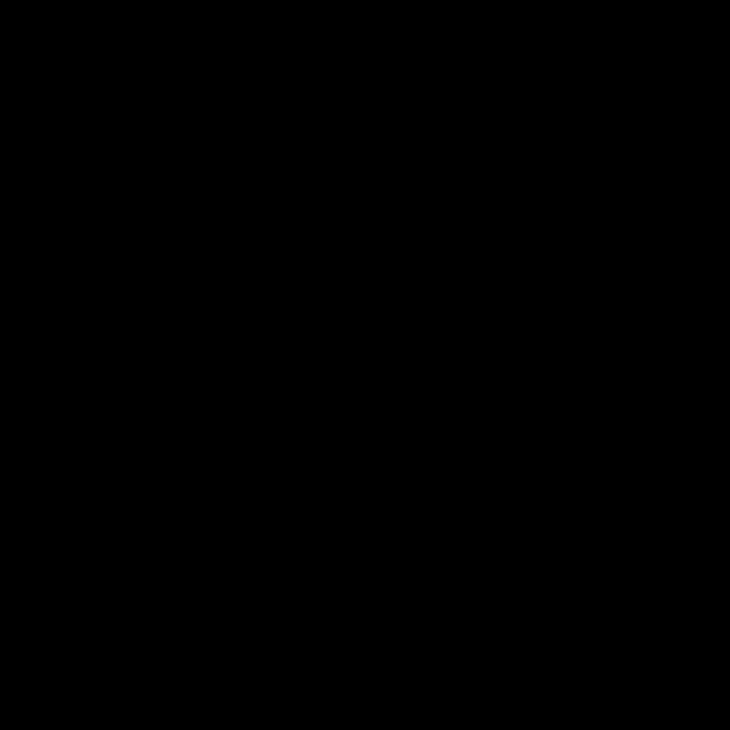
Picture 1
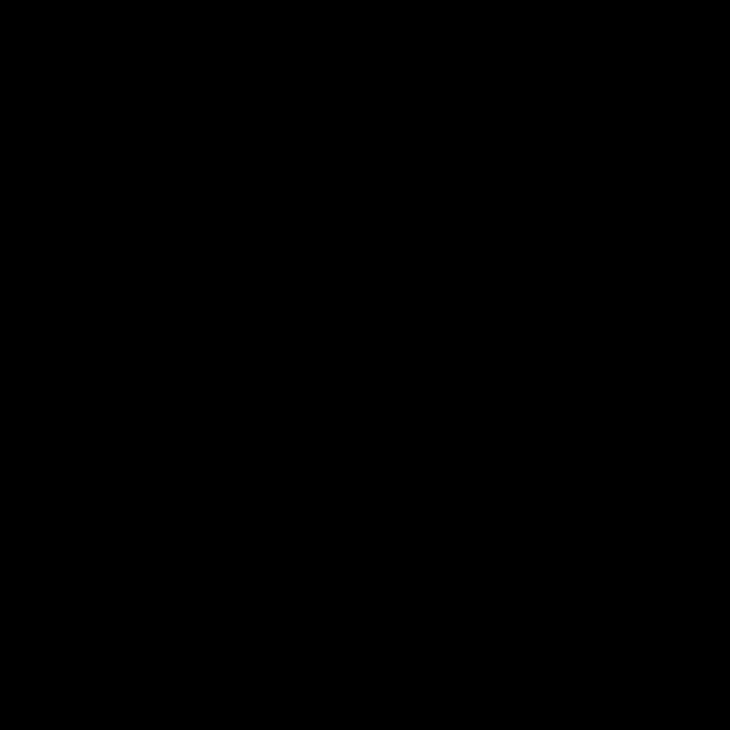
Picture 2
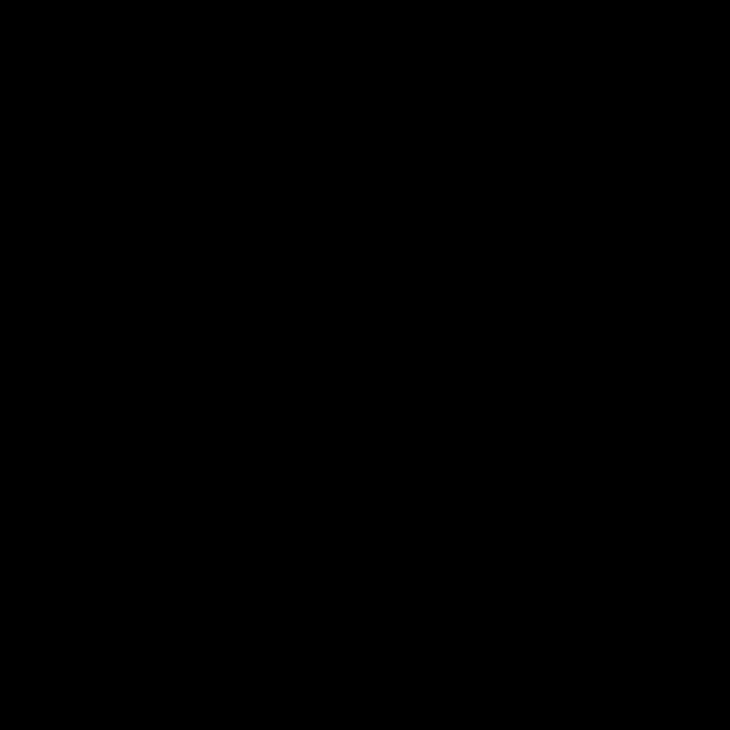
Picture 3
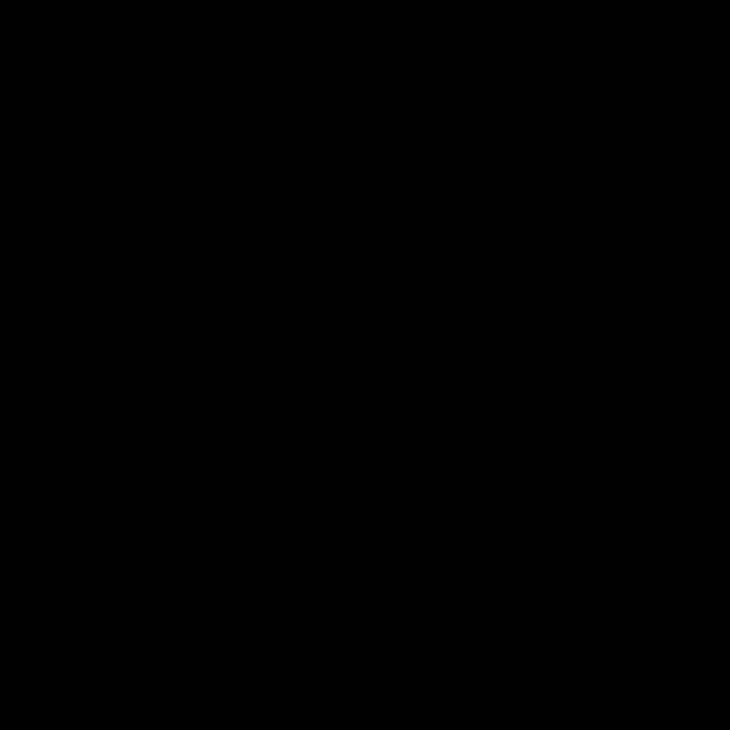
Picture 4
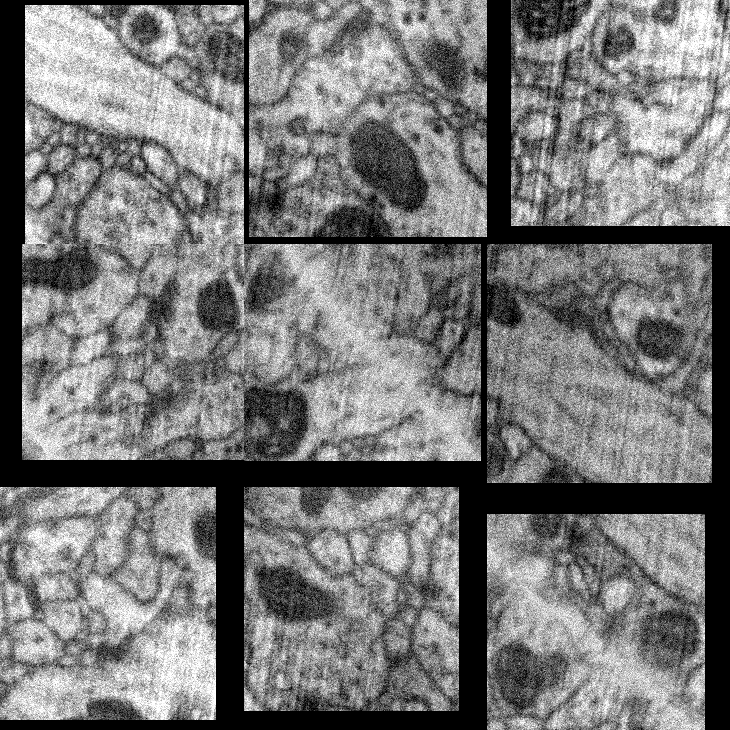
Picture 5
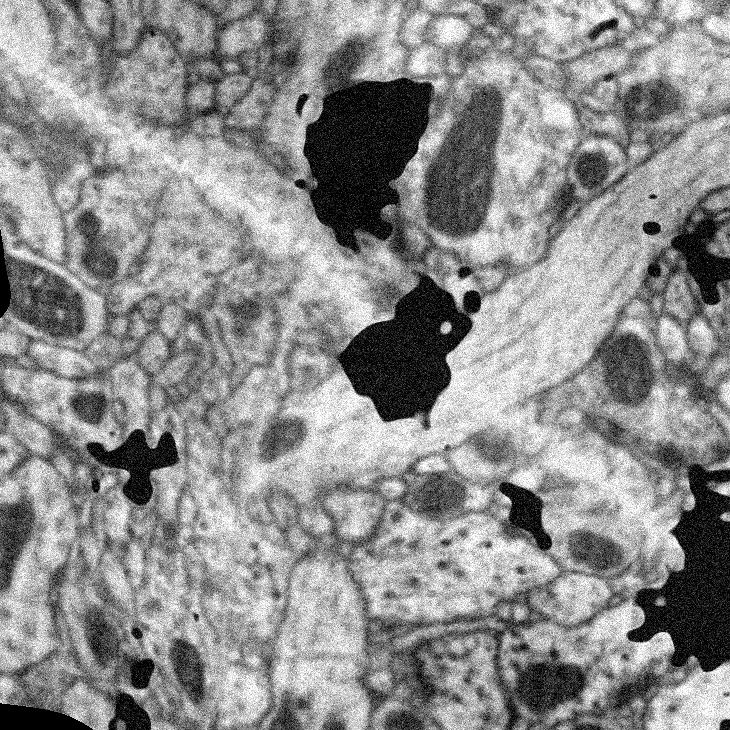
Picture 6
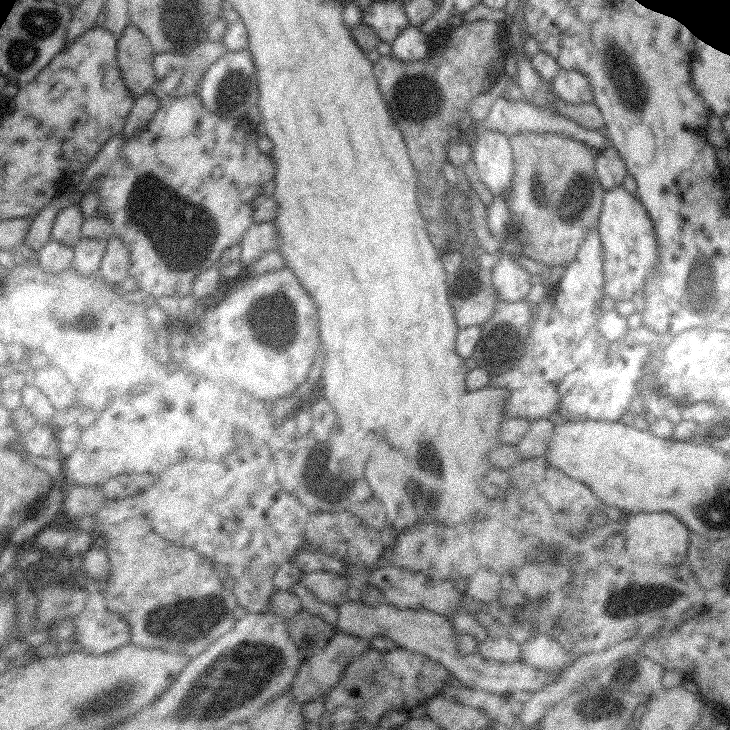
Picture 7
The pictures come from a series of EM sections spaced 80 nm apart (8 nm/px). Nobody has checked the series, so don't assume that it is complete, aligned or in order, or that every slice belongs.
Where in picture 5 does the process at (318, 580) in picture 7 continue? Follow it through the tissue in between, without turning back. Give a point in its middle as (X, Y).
(533, 126)

